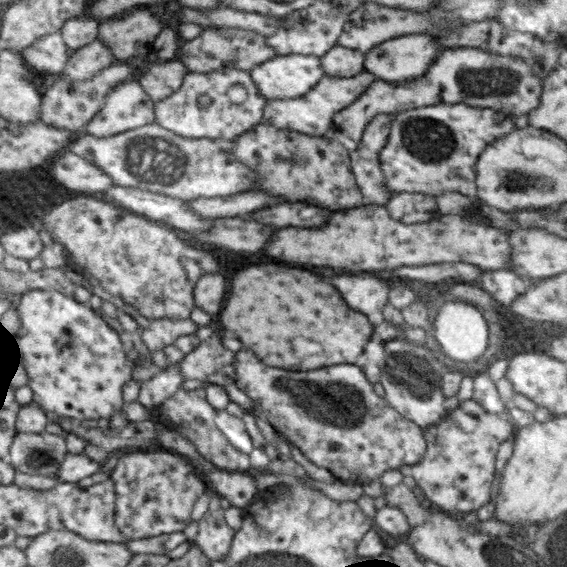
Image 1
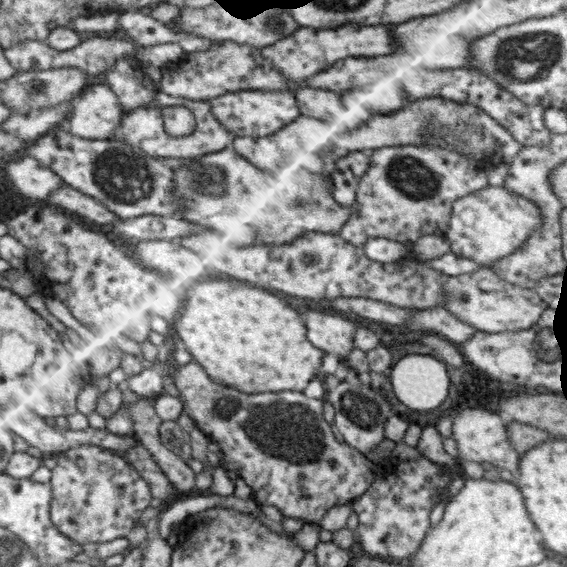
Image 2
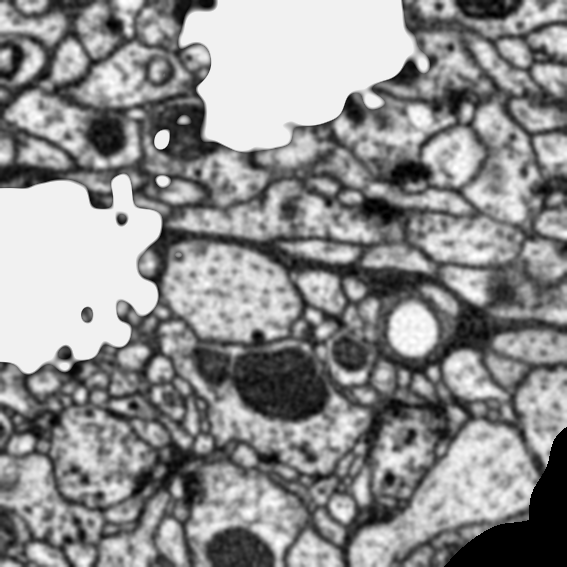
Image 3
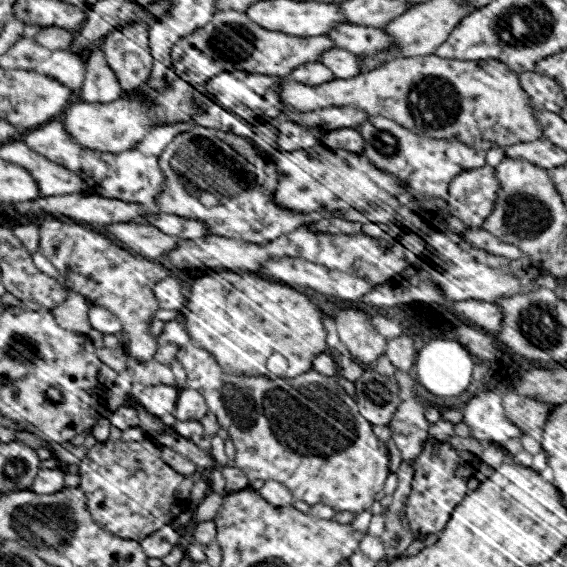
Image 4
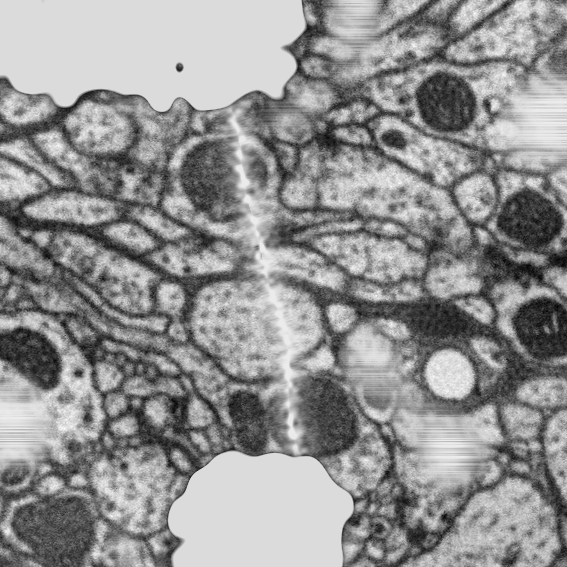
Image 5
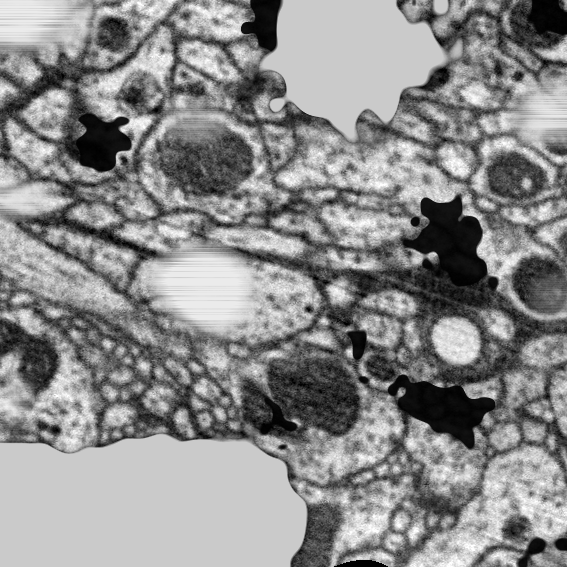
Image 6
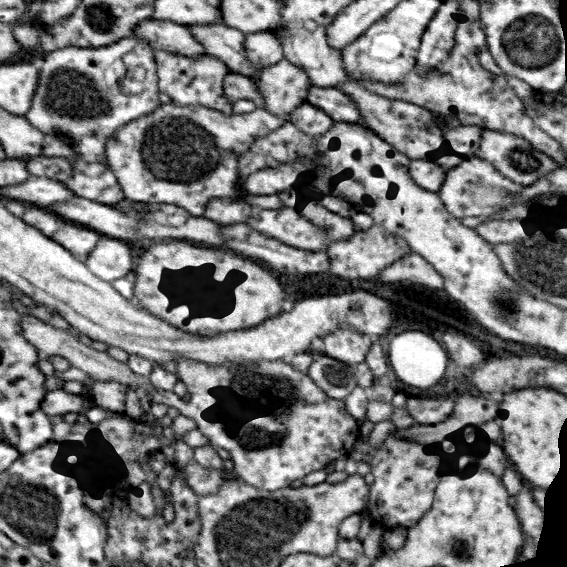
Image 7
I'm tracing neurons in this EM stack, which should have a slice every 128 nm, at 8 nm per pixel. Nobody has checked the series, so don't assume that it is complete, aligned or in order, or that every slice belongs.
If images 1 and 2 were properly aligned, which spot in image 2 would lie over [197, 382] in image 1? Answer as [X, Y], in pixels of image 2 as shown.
[149, 391]

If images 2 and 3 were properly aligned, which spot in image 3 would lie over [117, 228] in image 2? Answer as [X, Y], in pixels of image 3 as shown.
[104, 184]

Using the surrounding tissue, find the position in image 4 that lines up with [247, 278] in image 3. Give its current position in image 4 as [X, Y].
[277, 312]

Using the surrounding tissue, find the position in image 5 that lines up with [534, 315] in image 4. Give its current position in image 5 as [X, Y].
[538, 317]

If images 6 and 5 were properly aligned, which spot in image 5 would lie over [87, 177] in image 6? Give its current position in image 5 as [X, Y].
[105, 193]

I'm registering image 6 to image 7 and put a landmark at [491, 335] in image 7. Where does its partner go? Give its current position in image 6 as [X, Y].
[530, 317]

